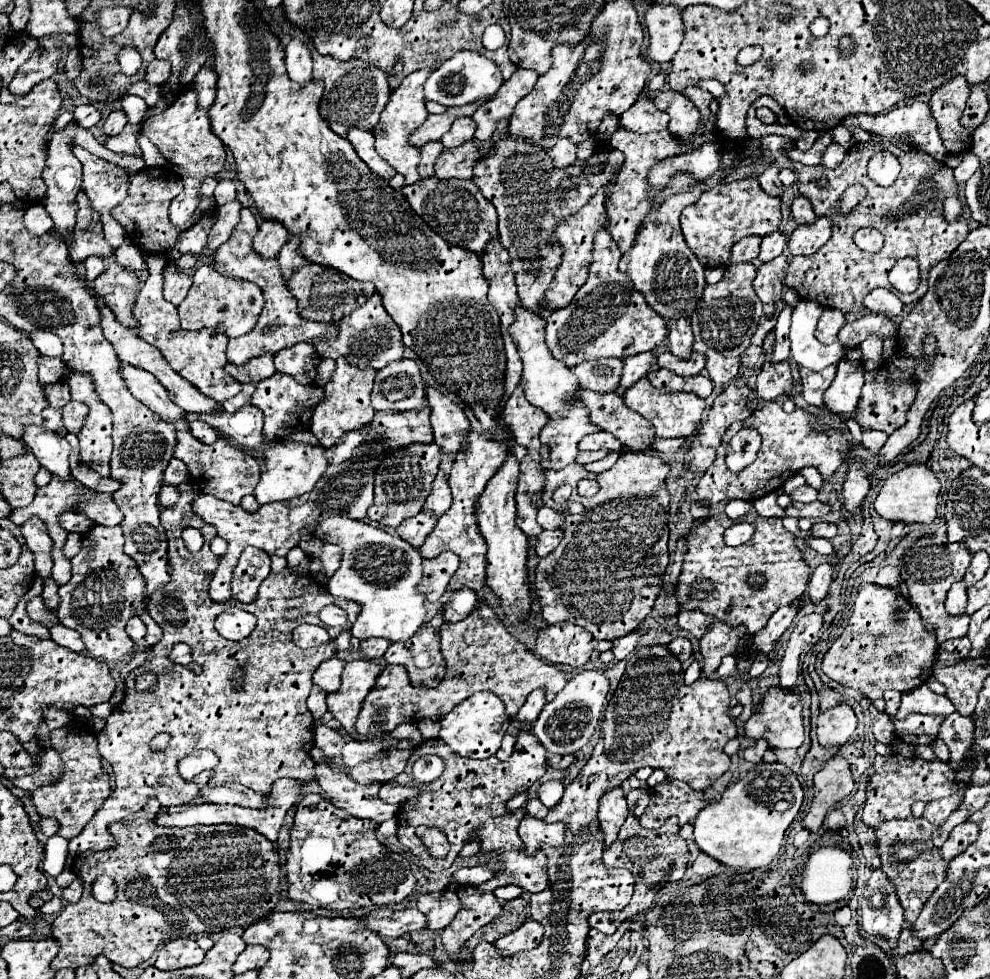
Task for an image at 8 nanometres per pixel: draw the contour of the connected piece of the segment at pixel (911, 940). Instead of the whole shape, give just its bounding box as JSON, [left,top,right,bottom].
[898,928,922,956]

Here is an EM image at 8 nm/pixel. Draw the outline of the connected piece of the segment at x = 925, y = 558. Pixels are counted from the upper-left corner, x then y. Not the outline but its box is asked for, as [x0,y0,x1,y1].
[902,542,972,640]

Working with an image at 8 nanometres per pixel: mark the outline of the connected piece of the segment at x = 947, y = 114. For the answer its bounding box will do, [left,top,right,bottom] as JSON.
[930,76,972,154]

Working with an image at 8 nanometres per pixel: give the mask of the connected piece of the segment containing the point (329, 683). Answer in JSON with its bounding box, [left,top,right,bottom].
[312,658,346,694]

